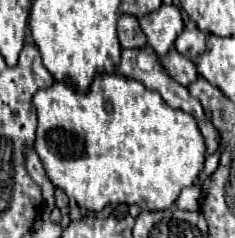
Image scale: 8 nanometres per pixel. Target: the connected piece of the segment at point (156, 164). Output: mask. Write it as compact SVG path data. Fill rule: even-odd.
M104 73L92 81L88 91L76 91L66 81L54 81L50 87L36 93L32 103L38 113L34 149L52 185L72 197L80 209L102 211L104 205L114 205L114 201L128 205L136 203L148 211L172 209L180 191L194 185L204 167L206 147L196 121L188 113L172 109L158 91L144 87L136 79Z

